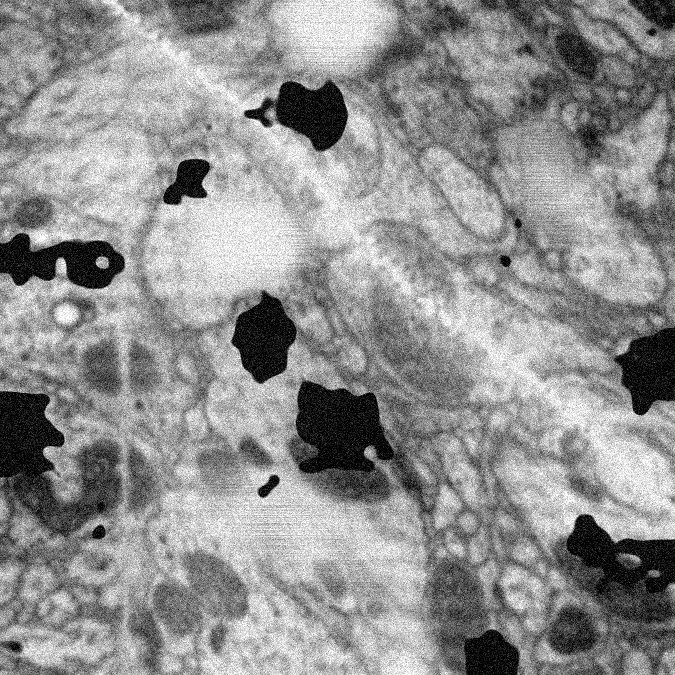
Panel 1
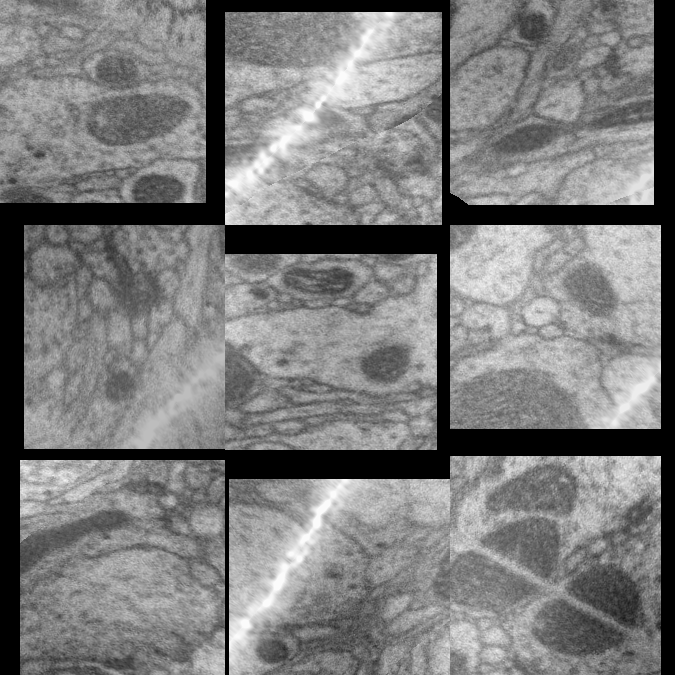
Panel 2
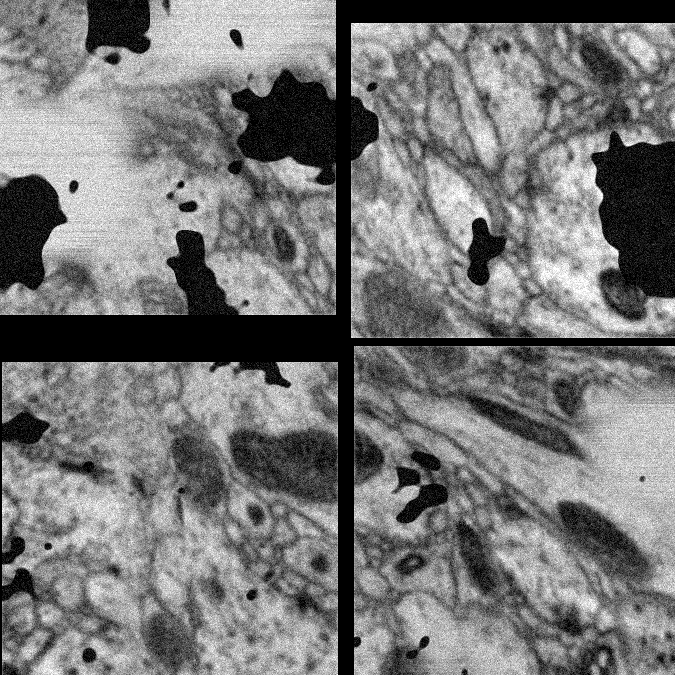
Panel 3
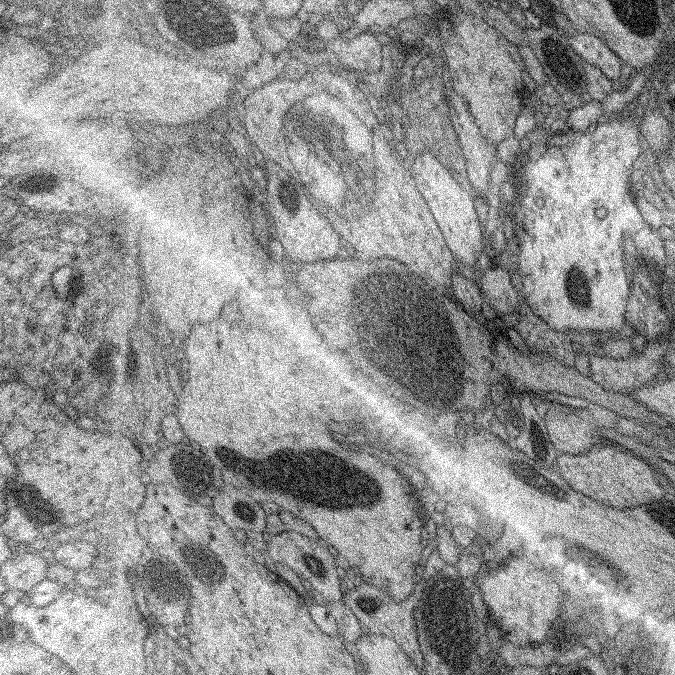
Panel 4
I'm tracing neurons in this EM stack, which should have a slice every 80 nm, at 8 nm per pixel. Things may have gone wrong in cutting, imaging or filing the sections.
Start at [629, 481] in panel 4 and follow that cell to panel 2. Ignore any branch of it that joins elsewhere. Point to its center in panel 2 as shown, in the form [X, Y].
[477, 96]

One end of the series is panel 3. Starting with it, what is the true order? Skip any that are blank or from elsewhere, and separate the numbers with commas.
3, 4, 1, 2

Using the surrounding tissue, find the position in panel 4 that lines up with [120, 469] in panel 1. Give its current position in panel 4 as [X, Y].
[113, 471]

